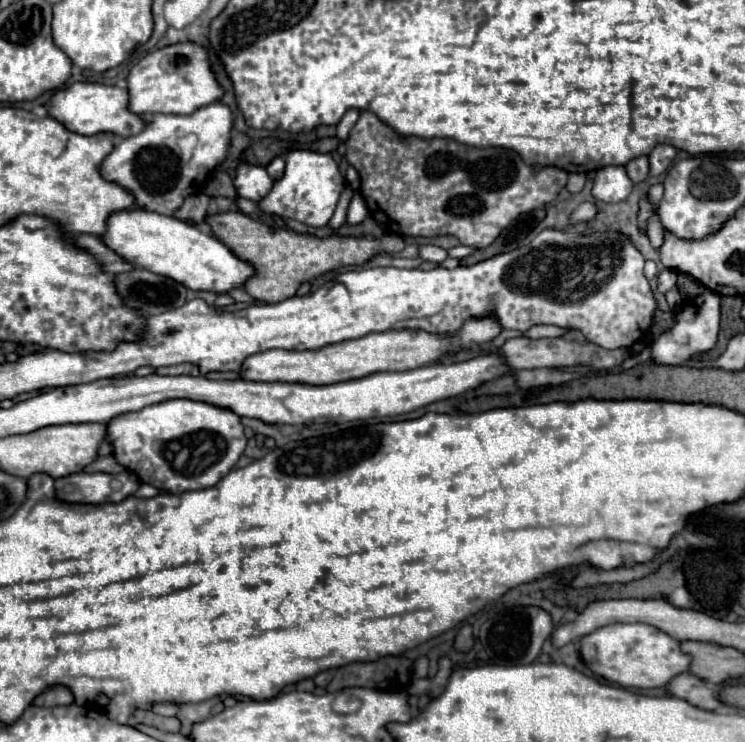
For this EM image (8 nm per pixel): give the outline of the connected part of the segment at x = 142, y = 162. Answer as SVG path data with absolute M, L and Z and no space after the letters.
M220 101L194 111L194 115L152 115L150 125L142 133L126 137L114 147L114 151L104 159L100 173L106 179L120 183L124 189L134 193L140 209L162 215L174 215L188 195L202 191L210 171L226 159L232 143L232 125L234 125L232 109Z

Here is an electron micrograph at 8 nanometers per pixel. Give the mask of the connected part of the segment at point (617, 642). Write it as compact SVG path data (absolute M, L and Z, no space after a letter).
M616 623L600 627L598 631L580 639L580 653L588 669L596 675L622 687L636 689L664 687L676 675L686 673L692 663L692 657L680 651L680 641L646 623Z

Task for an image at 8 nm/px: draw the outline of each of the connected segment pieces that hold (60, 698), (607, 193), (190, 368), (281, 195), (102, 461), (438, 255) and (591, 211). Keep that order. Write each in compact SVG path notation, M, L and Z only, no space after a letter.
M50 687L46 689L42 695L38 695L34 699L36 707L58 707L58 705L70 705L74 701L74 697L70 695L70 691L66 691L66 687Z
M604 167L596 171L592 195L598 201L622 201L630 195L632 181L628 179L624 167Z
M180 363L180 365L172 365L172 367L160 367L158 375L196 375L198 367L196 365L188 365L188 363Z
M296 149L286 155L284 175L274 181L272 189L260 199L258 207L262 213L268 215L290 217L312 227L324 227L334 215L342 189L344 189L344 179L330 153Z
M106 455L106 457L98 457L90 467L86 467L86 473L118 473L124 467L116 461L114 455Z
M422 245L420 247L420 257L424 261L432 261L432 263L442 263L448 257L448 251L436 245Z
M582 203L578 205L578 209L572 213L572 225L576 223L586 223L586 221L592 221L592 217L596 215L596 207L592 203Z

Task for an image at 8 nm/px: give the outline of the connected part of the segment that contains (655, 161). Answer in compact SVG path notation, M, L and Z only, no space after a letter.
M658 145L650 153L650 177L660 177L662 173L666 173L674 157L676 157L676 149L672 145Z

